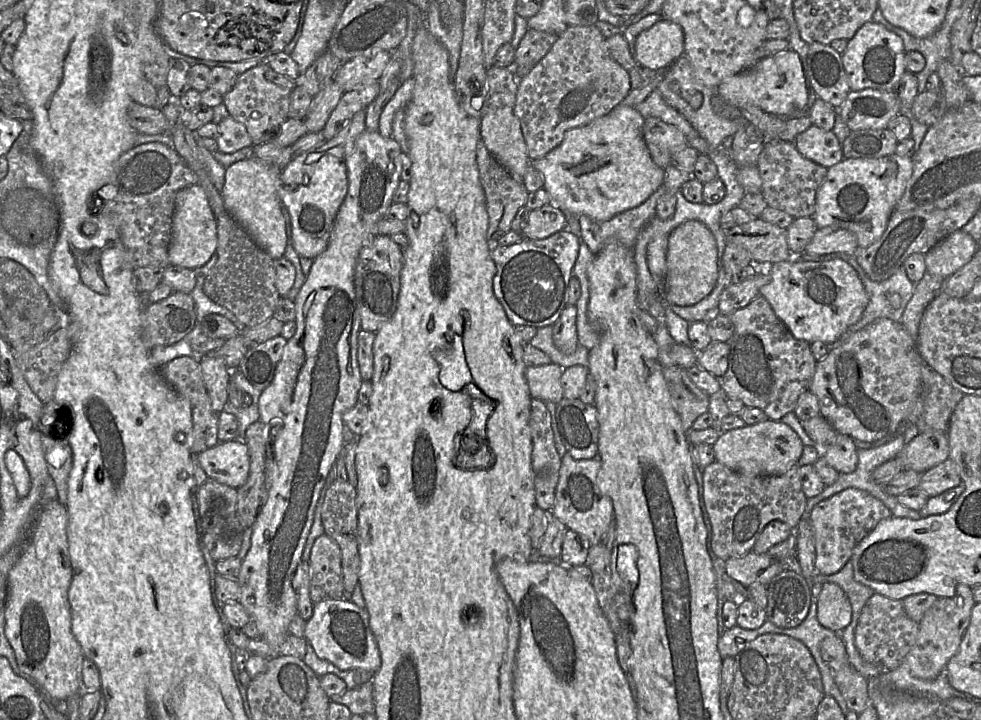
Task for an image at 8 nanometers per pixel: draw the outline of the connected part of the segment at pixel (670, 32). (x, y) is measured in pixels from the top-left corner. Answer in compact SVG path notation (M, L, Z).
M663 18L641 32L635 41L636 60L647 69L666 69L683 53L682 27Z

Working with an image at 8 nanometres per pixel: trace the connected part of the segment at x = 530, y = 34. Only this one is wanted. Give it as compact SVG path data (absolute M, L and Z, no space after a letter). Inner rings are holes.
M528 29L518 47L515 49L514 61L511 66L516 78L524 77L538 64L552 48L558 36L544 31Z

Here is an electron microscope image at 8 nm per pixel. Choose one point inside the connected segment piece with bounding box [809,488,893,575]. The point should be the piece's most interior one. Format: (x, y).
(840, 522)

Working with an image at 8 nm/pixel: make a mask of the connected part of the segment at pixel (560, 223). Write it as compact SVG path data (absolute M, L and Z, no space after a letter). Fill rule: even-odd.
M551 204L530 211L527 223L522 230L523 238L531 240L546 239L565 229L565 213Z

